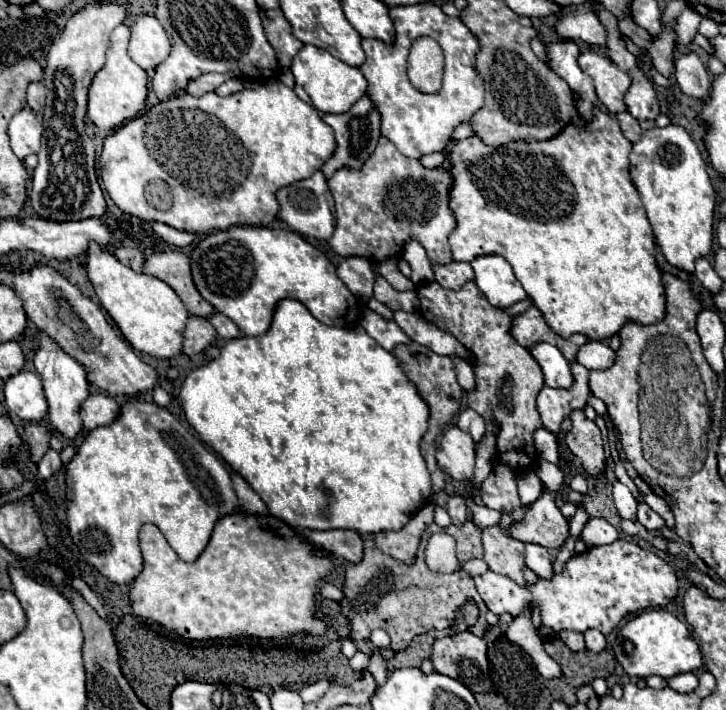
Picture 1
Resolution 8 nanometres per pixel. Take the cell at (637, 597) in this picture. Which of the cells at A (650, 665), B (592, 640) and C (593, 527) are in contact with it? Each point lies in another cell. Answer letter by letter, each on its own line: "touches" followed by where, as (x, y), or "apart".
A: touches (637, 613)
B: touches (598, 630)
C: touches (604, 544)

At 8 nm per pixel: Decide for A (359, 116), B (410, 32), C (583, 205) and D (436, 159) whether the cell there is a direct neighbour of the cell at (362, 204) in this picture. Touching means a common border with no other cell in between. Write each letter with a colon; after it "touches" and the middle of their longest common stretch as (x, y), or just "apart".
A: touches (361, 166)
B: touches (397, 148)
C: touches (451, 211)
D: touches (428, 168)

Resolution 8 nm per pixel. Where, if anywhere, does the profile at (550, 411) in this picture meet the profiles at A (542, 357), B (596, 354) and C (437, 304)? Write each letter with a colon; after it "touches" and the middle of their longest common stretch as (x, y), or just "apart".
A: touches (564, 387)
B: touches (582, 365)
C: touches (536, 406)

